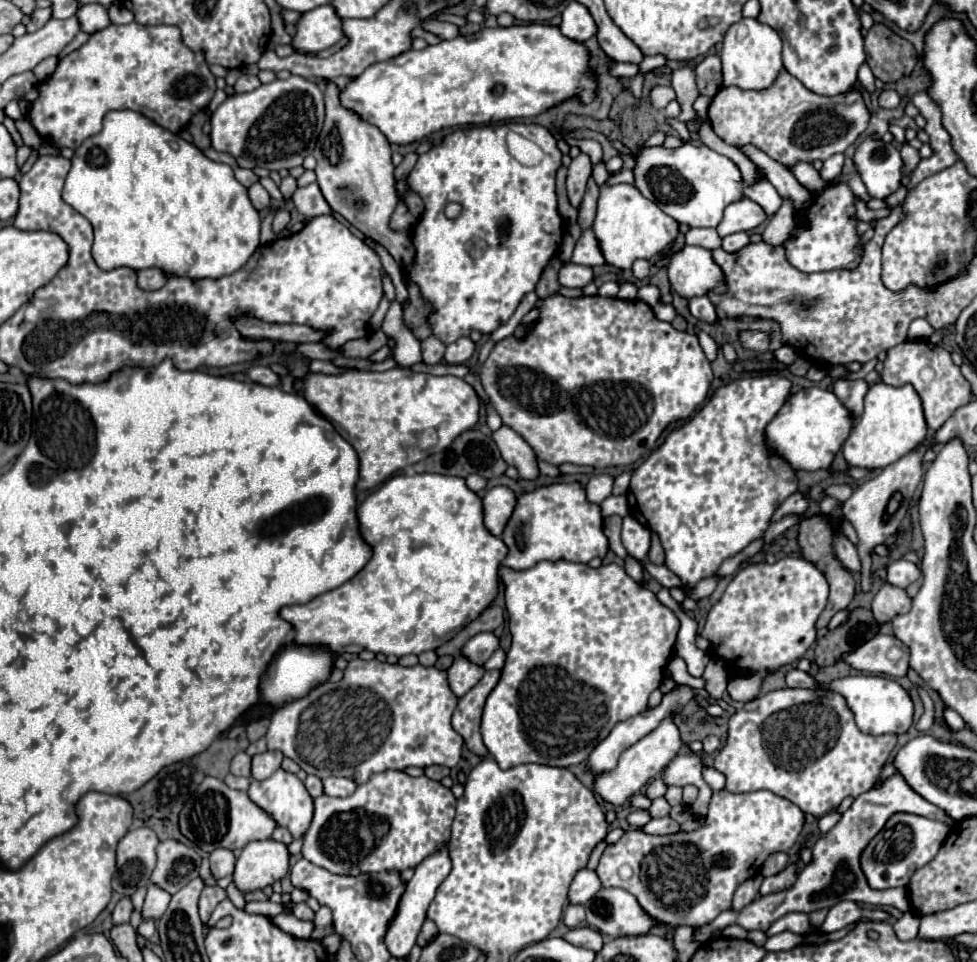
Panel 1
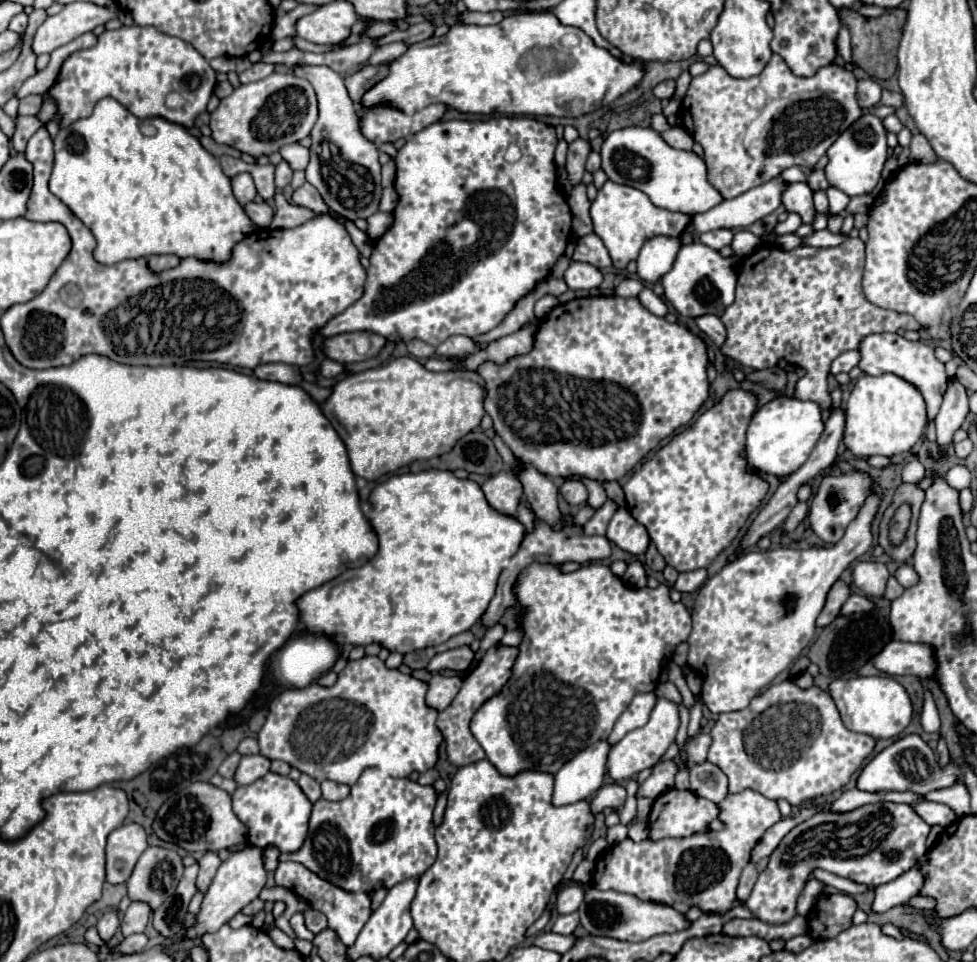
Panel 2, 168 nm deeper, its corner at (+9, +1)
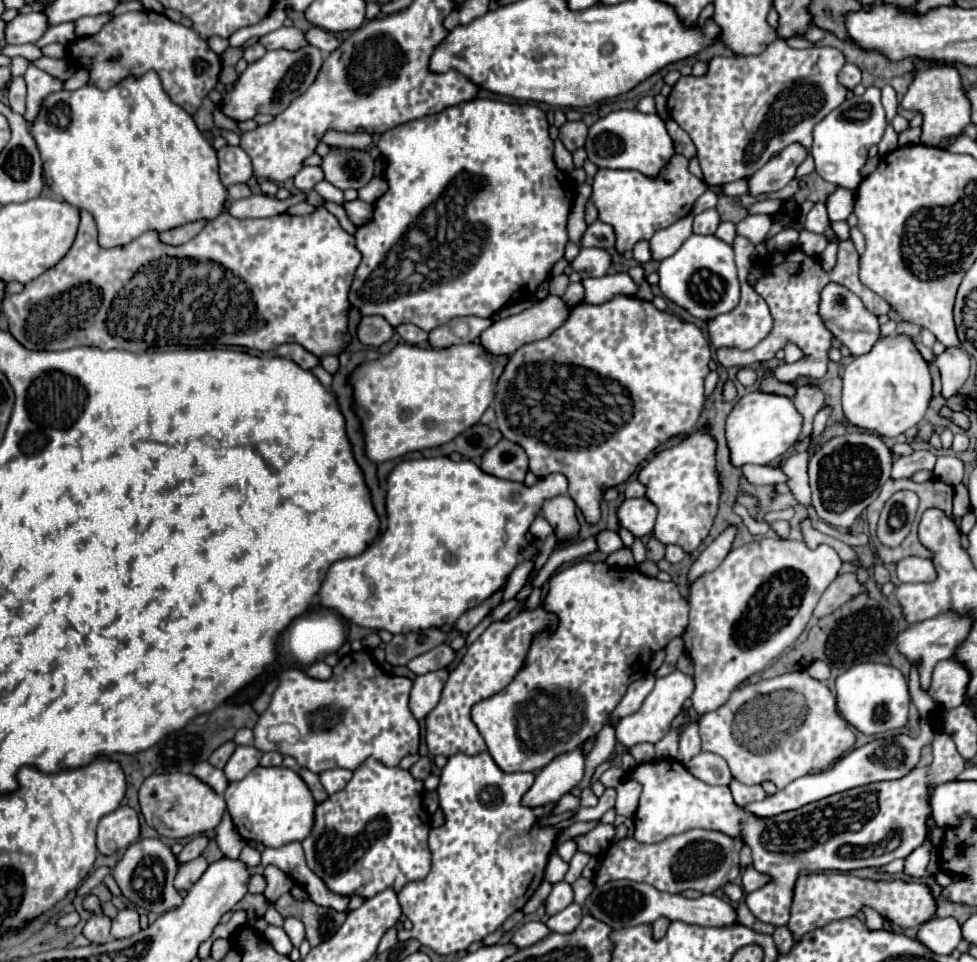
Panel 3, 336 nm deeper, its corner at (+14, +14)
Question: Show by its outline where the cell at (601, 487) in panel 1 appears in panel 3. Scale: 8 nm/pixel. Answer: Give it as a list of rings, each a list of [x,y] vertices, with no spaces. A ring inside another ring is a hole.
[[[449,457],[401,461],[387,475],[387,529],[361,555],[335,561],[319,589],[319,603],[337,611],[343,619],[367,629],[385,629],[393,635],[453,625],[467,609],[493,595],[519,563],[519,549],[541,503],[567,493],[567,477],[551,473],[533,487],[497,479],[483,473],[473,461],[451,461]]]

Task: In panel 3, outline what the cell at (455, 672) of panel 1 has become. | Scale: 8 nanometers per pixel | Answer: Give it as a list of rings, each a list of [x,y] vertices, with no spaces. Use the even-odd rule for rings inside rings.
[[[439,669],[415,677],[409,707],[417,719],[425,719],[427,713],[437,705],[447,677],[449,677],[447,669]]]

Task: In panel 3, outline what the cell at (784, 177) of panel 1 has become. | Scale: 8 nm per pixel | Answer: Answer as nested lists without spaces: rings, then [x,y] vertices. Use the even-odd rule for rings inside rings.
[[[815,203],[813,209],[807,213],[805,229],[813,231],[813,233],[825,233],[829,239],[835,239],[835,233],[829,227],[829,217],[825,213],[825,205],[823,203]]]

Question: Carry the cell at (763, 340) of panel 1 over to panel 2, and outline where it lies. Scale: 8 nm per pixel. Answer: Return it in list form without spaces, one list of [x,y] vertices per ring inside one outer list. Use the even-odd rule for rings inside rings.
[[[846,238],[840,246],[836,248],[794,248],[794,250],[782,250],[776,246],[760,246],[760,250],[756,250],[754,254],[750,254],[748,258],[744,258],[742,266],[740,266],[740,274],[738,274],[735,301],[724,311],[720,317],[726,326],[726,341],[721,348],[721,352],[728,360],[736,360],[742,366],[748,366],[752,370],[764,370],[764,368],[772,368],[776,366],[780,360],[786,360],[794,366],[800,366],[806,370],[806,374],[802,376],[802,380],[796,382],[794,388],[794,398],[798,400],[812,400],[818,402],[818,406],[822,410],[830,408],[830,392],[828,392],[828,376],[830,376],[830,364],[848,350],[858,350],[860,340],[868,334],[876,334],[876,332],[898,332],[900,328],[904,330],[922,330],[922,326],[914,320],[914,316],[910,314],[900,314],[900,312],[892,312],[892,310],[884,310],[880,306],[874,306],[866,300],[864,292],[862,292],[862,270],[864,270],[864,242],[860,238]]]

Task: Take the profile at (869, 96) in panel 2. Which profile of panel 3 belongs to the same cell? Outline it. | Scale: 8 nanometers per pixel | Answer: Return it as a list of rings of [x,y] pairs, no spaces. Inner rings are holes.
[[[847,63],[839,73],[839,81],[847,89],[855,89],[861,83],[861,69],[857,65],[853,65],[853,63]]]

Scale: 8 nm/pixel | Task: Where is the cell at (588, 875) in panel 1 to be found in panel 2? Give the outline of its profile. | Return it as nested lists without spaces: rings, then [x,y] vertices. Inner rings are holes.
[[[566,886],[556,896],[556,910],[558,914],[572,914],[580,908],[584,900],[584,890],[580,886]]]

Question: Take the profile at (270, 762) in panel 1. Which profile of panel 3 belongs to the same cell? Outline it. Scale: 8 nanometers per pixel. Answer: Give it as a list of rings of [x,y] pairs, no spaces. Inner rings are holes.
[[[239,745],[235,749],[235,753],[231,755],[231,759],[227,761],[225,769],[223,769],[227,779],[229,781],[239,781],[241,777],[245,777],[249,771],[253,771],[259,765],[261,755],[263,753],[259,749],[255,749],[255,747],[243,747],[243,745]]]

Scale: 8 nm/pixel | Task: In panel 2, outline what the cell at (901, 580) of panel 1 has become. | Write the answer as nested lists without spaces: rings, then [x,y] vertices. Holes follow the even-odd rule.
[[[900,564],[894,576],[896,576],[896,580],[898,580],[904,588],[910,588],[910,586],[918,584],[918,574],[916,574],[916,570],[914,570],[910,564]]]

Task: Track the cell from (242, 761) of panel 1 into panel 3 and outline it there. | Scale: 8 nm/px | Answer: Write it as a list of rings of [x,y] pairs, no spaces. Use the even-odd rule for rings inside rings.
[[[227,741],[227,743],[223,743],[217,751],[213,751],[213,755],[209,757],[209,763],[215,765],[215,767],[219,767],[219,769],[223,769],[233,751],[235,751],[235,743],[233,743],[233,741]]]

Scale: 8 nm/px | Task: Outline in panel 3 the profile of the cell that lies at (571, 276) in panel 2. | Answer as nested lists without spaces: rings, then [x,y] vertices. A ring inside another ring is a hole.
[[[581,249],[579,255],[571,261],[571,269],[577,271],[583,279],[601,277],[611,265],[611,255],[605,249]]]

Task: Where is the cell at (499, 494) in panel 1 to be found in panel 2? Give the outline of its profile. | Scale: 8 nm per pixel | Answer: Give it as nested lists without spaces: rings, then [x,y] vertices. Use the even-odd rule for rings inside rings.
[[[500,470],[482,484],[482,490],[496,510],[508,516],[516,514],[518,502],[522,498],[522,482],[514,472]]]

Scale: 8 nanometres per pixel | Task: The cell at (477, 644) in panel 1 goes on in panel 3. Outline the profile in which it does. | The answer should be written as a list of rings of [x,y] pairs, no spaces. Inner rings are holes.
[[[441,643],[437,647],[433,647],[431,651],[423,653],[423,655],[417,655],[415,659],[409,661],[409,669],[415,673],[415,675],[423,675],[423,673],[429,673],[429,671],[437,671],[437,669],[443,669],[447,667],[453,659],[455,659],[455,651],[451,649],[451,645],[447,643]]]

